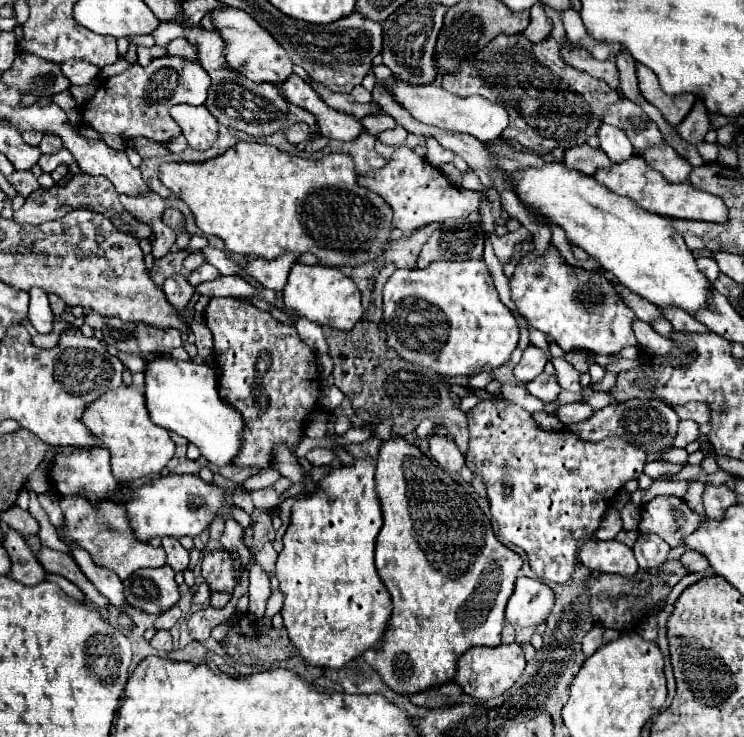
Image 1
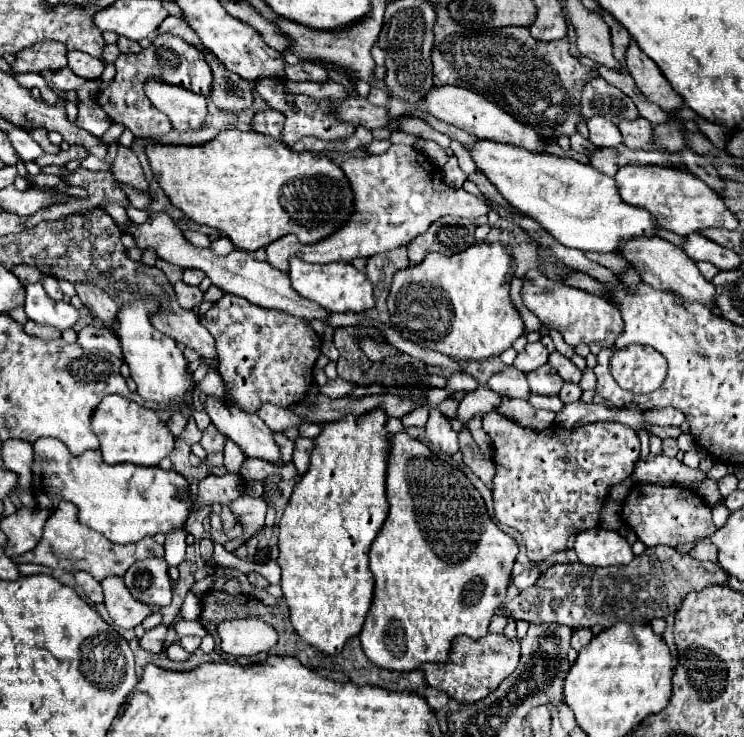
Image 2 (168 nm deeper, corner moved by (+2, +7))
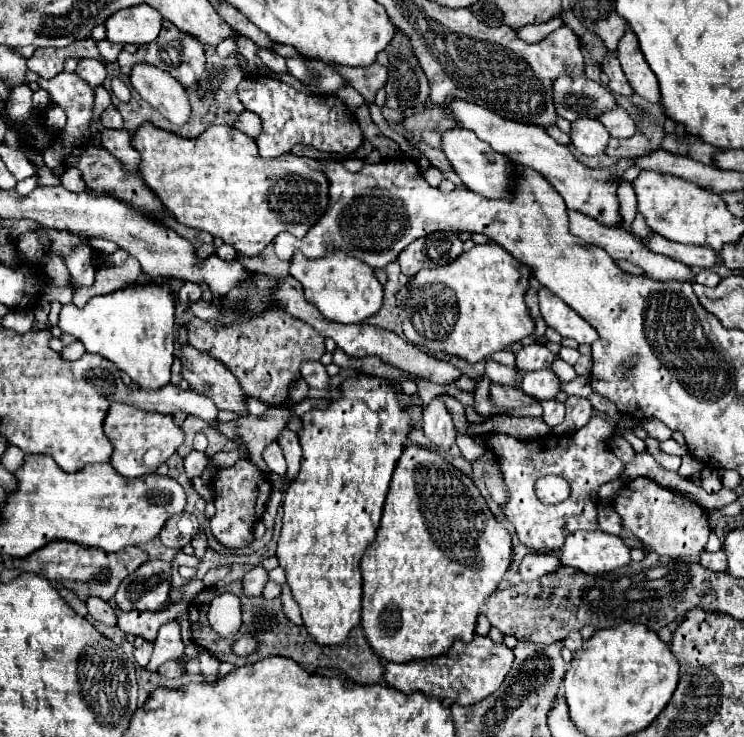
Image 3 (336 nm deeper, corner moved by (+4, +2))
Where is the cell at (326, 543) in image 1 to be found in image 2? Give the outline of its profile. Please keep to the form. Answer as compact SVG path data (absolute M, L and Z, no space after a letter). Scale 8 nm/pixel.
M377 406L359 418L345 416L343 420L325 424L321 434L313 438L315 448L311 452L309 470L295 484L279 522L277 564L281 566L281 588L289 604L293 628L305 642L325 654L339 654L345 642L361 632L373 600L375 582L367 566L367 554L387 518L385 478L387 454L391 448L391 434L385 430L387 418L385 408Z

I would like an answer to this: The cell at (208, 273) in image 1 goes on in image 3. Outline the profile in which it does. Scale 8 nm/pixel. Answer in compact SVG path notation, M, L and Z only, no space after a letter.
M185 281L183 287L181 287L181 291L179 291L179 301L181 301L183 305L189 305L189 303L193 303L193 301L197 301L197 299L201 299L201 287L199 287L197 283Z

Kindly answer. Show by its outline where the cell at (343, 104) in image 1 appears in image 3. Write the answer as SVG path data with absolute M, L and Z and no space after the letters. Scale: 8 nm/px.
M259 49L259 57L265 61L265 67L271 69L273 73L277 73L277 75L287 73L287 65L285 65L285 59L281 55L277 55L269 49Z

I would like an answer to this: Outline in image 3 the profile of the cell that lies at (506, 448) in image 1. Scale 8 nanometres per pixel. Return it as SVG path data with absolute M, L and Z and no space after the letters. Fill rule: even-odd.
M591 417L591 421L573 435L547 435L535 441L521 441L505 433L487 433L481 439L495 453L509 493L503 515L513 523L519 541L533 551L559 551L565 537L573 531L595 531L597 523L597 491L603 483L623 475L623 461L609 451L609 439L615 435L611 421ZM545 475L559 475L571 485L571 495L557 505L543 505L535 497L535 481Z

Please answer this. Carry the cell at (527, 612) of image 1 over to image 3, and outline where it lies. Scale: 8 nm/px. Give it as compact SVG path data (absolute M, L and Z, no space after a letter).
M531 553L521 561L519 575L523 581L537 581L543 575L549 575L561 567L561 559L549 553Z

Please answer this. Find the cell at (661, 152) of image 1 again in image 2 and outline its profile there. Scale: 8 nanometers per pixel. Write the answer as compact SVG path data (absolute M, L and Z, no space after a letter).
M637 118L637 120L629 120L629 122L619 122L617 124L621 136L623 136L623 144L627 144L629 148L643 148L643 150L657 150L653 148L653 134L651 134L651 124L645 118Z

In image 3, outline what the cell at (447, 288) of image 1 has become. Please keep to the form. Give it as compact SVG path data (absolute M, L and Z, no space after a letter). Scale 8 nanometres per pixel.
M495 243L475 245L443 267L421 269L407 283L407 299L401 301L407 315L403 319L405 339L425 353L445 351L467 363L477 363L495 351L509 349L535 329L523 301L529 277L527 265L523 267Z

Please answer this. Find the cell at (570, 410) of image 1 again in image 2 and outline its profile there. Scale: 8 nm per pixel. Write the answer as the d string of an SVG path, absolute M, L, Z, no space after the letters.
M531 394L529 396L529 404L535 406L535 408L551 410L551 412L559 412L563 408L563 402L557 396L537 396L537 394Z

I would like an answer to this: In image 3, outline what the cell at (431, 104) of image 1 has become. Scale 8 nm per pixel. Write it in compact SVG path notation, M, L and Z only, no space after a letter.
M453 97L443 105L443 111L453 117L457 127L471 129L479 139L489 143L497 153L503 153L511 161L539 171L555 187L555 191L565 199L567 209L587 213L587 215L595 217L597 221L611 225L611 227L619 225L621 215L619 215L619 201L617 201L617 193L615 193L617 179L611 175L609 169L605 169L605 167L591 169L591 167L579 163L565 145L559 145L553 137L549 137L545 129L509 121L477 103L469 103L459 97Z

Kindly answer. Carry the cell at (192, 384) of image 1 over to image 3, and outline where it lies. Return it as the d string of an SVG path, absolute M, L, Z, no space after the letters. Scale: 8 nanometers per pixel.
M131 285L125 289L117 289L109 295L93 297L85 307L75 307L73 303L63 305L59 313L59 329L63 333L71 333L79 341L83 341L85 349L91 353L99 353L105 359L113 361L121 371L125 371L133 383L139 385L141 391L159 391L171 379L171 363L175 359L175 305L173 291L167 285Z

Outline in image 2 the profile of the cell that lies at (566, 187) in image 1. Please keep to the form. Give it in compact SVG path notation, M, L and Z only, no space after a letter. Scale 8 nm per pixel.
M477 140L475 144L467 144L465 150L469 150L475 166L479 172L487 176L487 180L499 190L499 194L517 210L537 220L557 242L569 248L577 248L583 252L613 252L619 254L617 246L633 236L653 236L653 226L659 226L651 214L645 208L629 206L621 200L617 182L603 172L597 172L589 164L575 162L571 158L559 158L555 154L533 154L525 148L509 146L509 144L497 144L491 140Z

